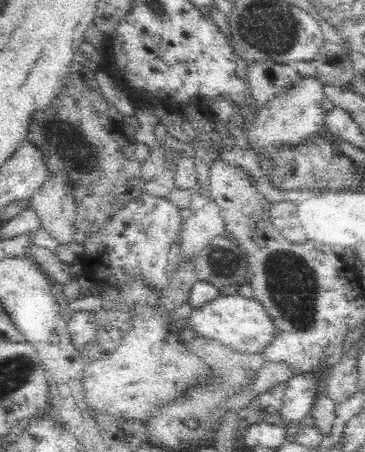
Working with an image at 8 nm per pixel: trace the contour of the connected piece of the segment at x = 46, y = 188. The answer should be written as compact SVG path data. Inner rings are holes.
M48 175L32 196L29 206L37 214L41 228L53 236L60 245L77 241L77 208L70 186L65 183L63 175Z

